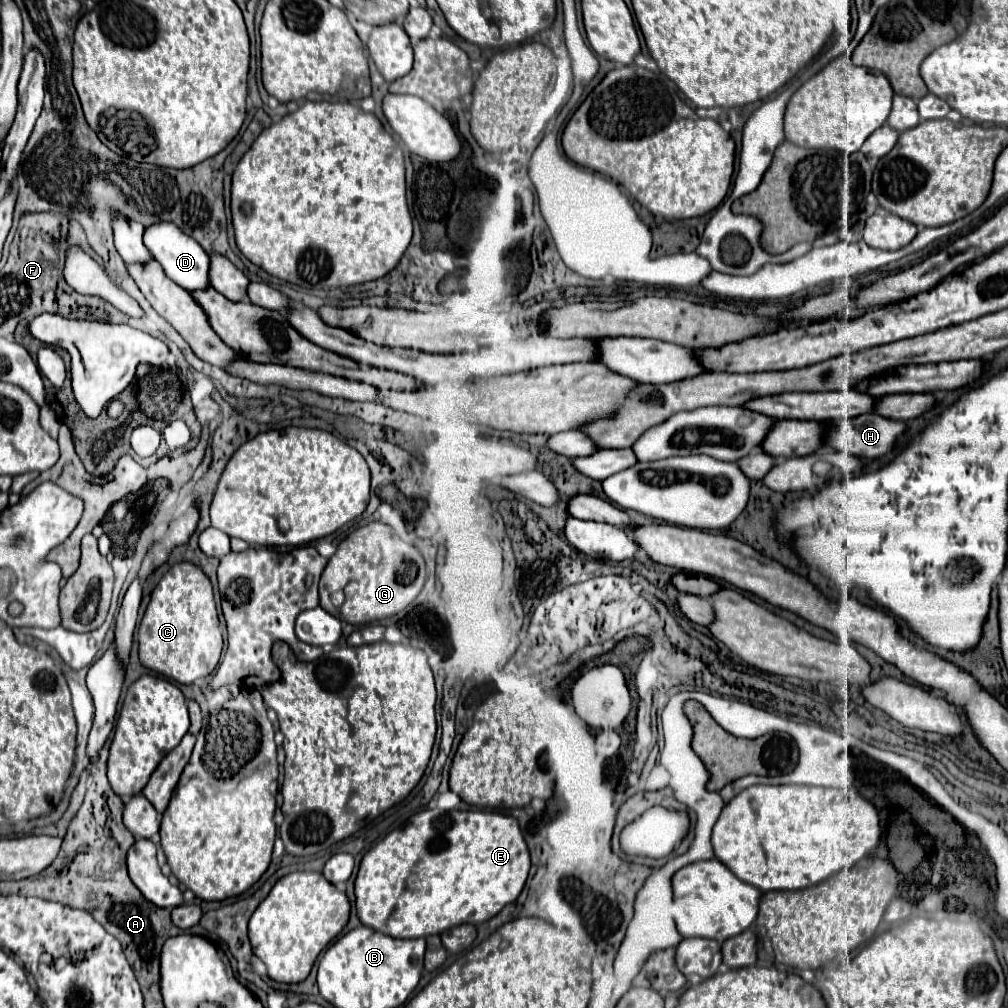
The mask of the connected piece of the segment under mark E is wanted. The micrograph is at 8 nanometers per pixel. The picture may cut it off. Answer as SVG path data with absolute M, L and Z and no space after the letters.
M428 809L420 813L420 827L412 831L402 829L400 839L404 845L404 861L410 867L408 877L368 881L366 885L364 881L356 881L356 909L362 925L368 925L396 939L440 935L442 931L462 923L476 925L492 919L496 913L502 911L504 905L512 903L520 895L530 871L530 855L518 821L510 815L494 811L454 809L448 813L440 813L440 809Z

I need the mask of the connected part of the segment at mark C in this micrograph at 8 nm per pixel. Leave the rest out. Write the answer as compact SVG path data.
M176 563L152 591L152 599L140 623L140 661L144 667L182 685L208 677L222 655L222 633L206 573L194 563Z

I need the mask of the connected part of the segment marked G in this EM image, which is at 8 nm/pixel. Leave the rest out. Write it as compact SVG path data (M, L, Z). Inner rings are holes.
M376 521L352 531L330 557L320 579L320 607L340 621L366 625L406 609L424 581L426 565L420 551L402 541L390 525Z

